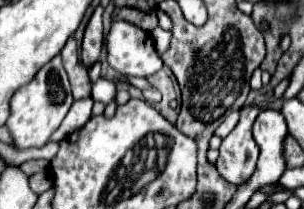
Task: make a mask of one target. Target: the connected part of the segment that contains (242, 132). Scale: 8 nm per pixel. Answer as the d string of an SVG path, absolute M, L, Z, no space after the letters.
M248 104L240 108L240 122L222 140L220 156L216 160L218 172L232 184L242 184L250 178L258 160L258 144L252 140L252 124L258 116L258 106Z

